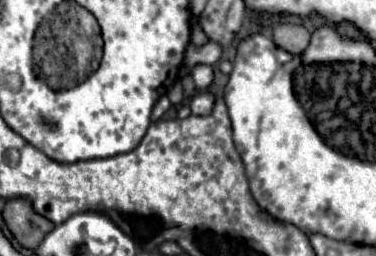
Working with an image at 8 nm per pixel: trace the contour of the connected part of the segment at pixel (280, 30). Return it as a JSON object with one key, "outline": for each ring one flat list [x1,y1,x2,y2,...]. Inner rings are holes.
{"outline":[[278,23,274,27,274,43,292,55,300,55,310,43,310,31,302,25]]}

